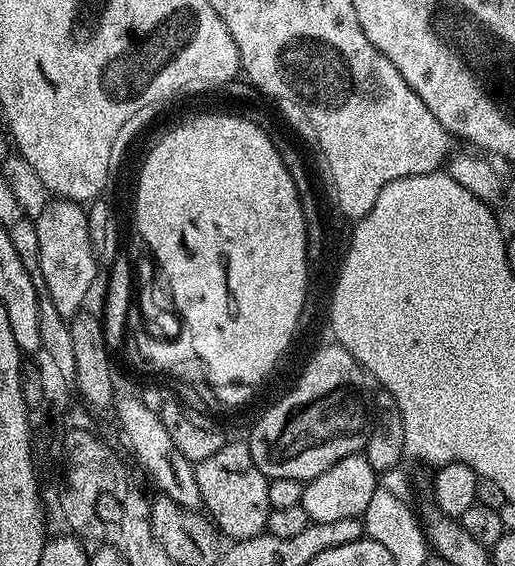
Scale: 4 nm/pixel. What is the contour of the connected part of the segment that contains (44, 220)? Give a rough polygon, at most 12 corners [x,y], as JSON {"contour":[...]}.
{"contour":[[79,202],[34,222],[40,271],[64,318],[83,312],[100,264]]}

